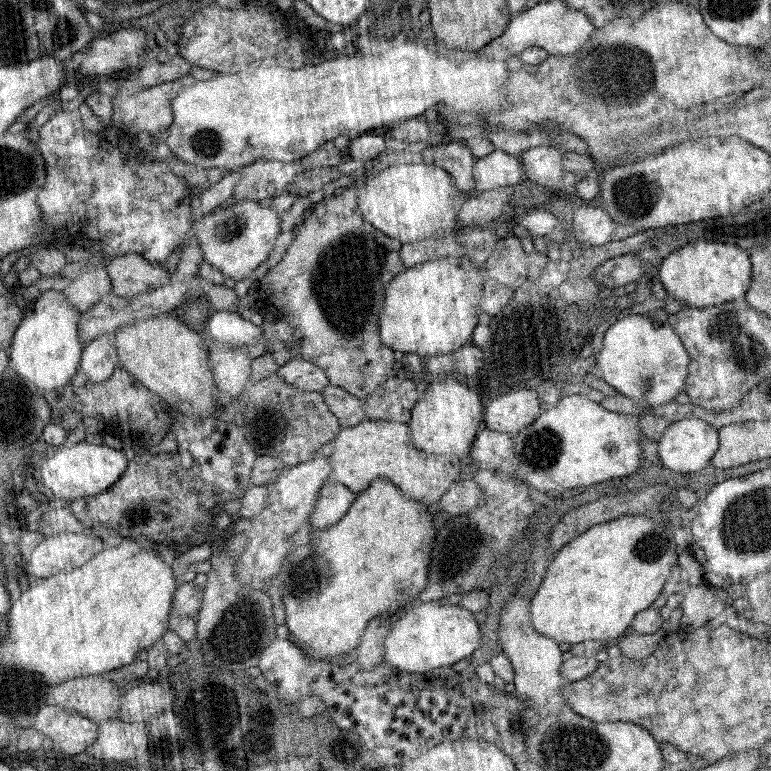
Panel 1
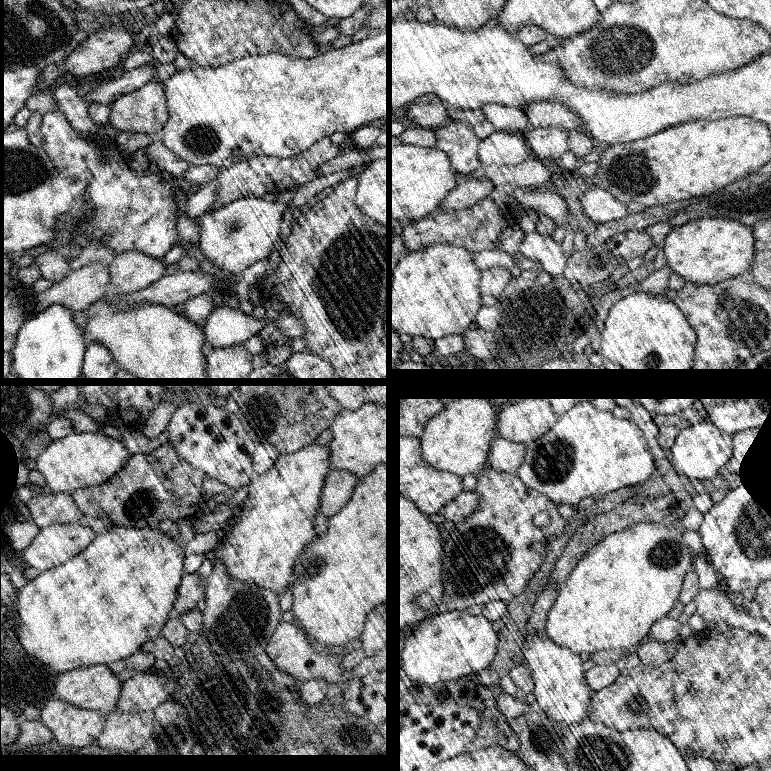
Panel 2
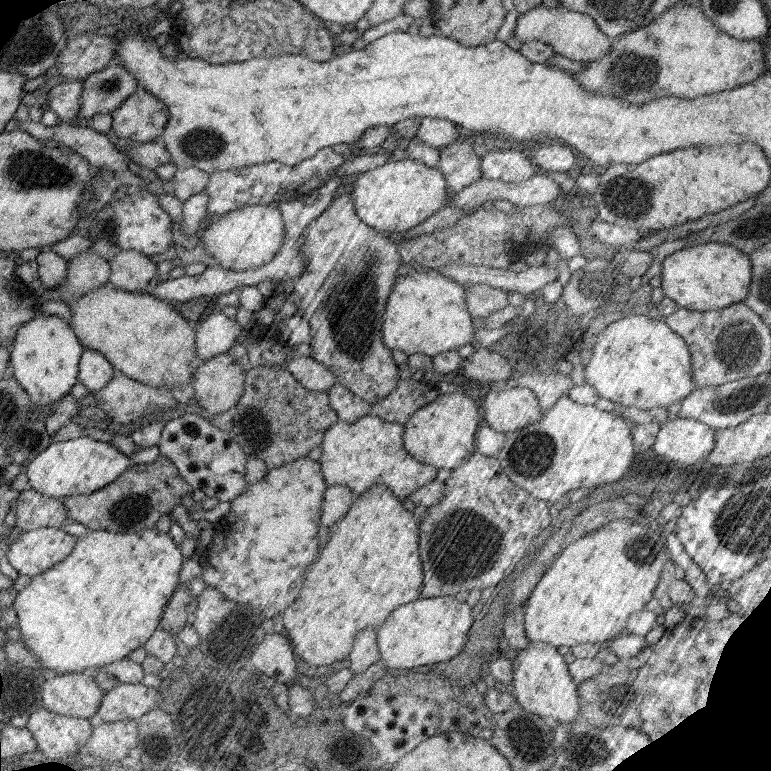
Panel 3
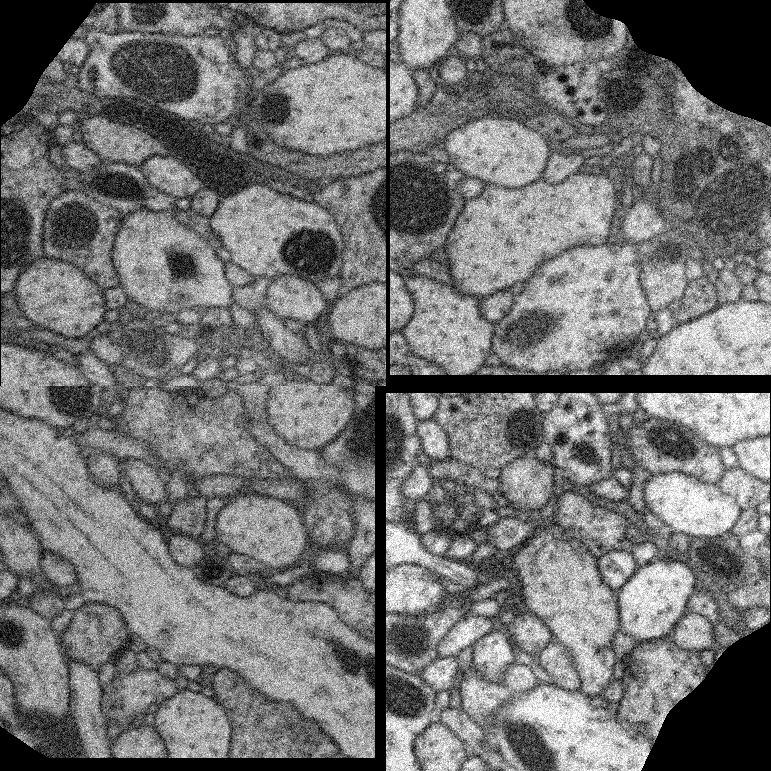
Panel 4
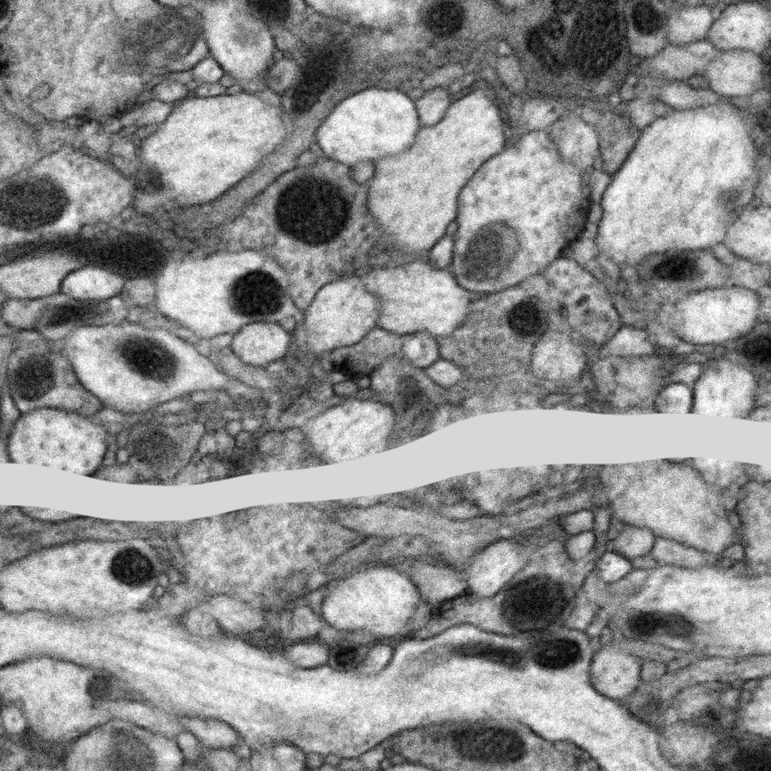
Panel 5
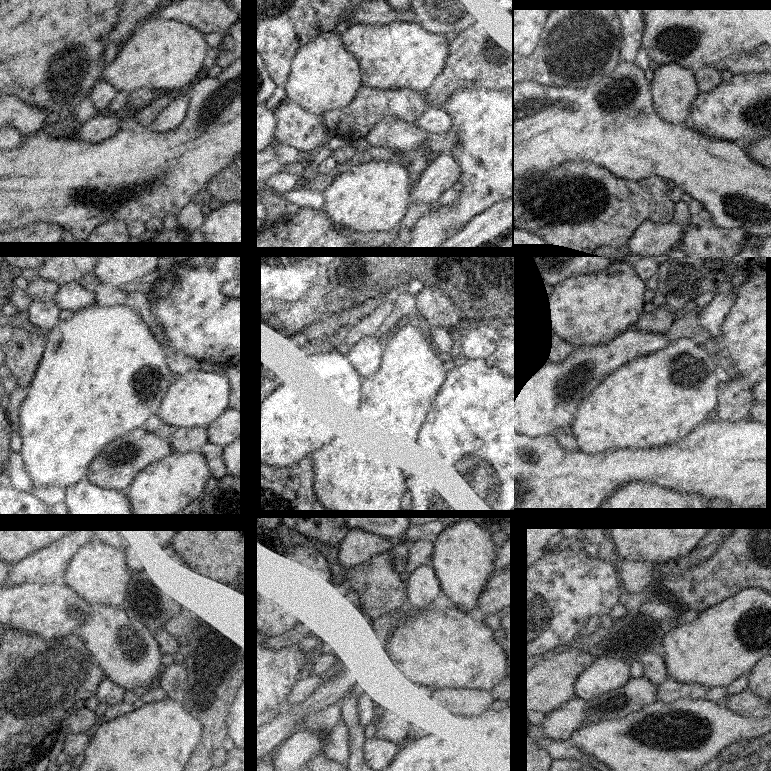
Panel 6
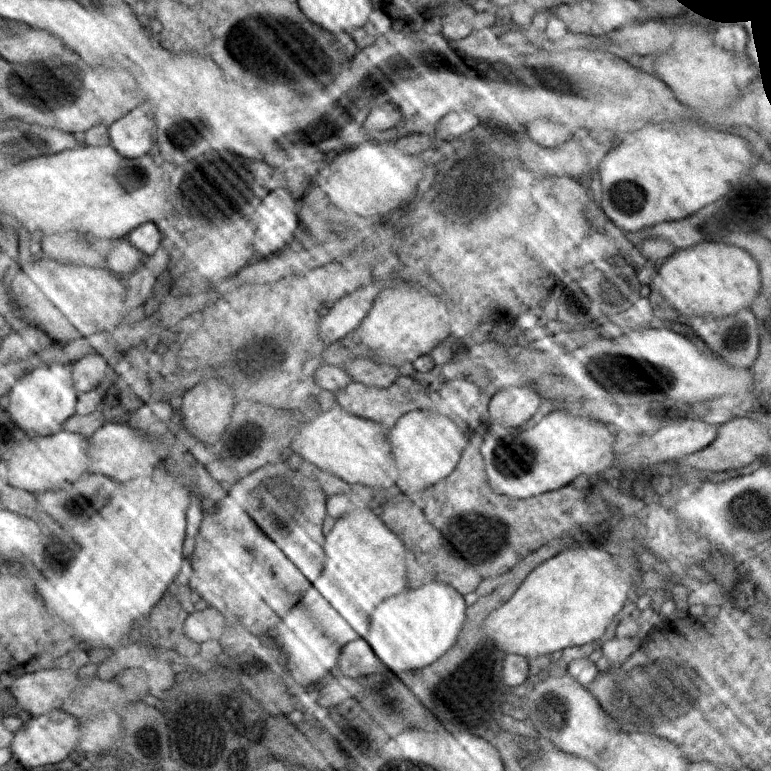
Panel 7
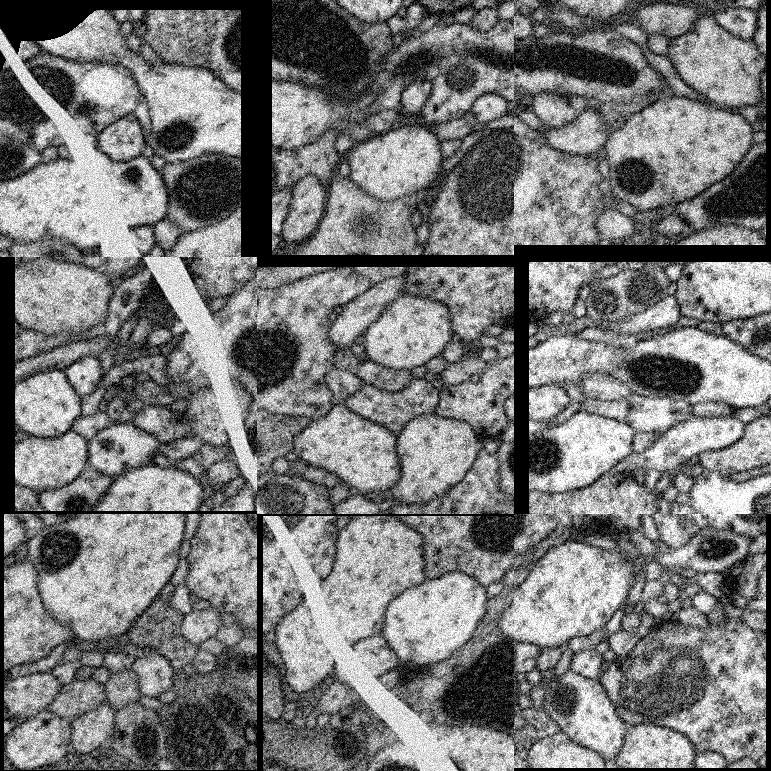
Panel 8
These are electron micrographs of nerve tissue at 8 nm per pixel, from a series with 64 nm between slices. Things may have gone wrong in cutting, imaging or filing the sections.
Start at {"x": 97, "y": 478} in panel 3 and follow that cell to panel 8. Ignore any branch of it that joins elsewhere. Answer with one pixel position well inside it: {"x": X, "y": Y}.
{"x": 41, "y": 463}

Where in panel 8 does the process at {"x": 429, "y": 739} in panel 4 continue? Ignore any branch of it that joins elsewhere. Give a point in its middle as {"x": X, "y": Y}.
{"x": 123, "y": 141}

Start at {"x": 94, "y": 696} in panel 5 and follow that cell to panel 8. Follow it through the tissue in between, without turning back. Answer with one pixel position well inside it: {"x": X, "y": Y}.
{"x": 727, "y": 70}

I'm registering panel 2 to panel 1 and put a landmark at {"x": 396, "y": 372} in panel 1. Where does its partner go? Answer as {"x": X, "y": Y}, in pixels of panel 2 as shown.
{"x": 402, "y": 355}

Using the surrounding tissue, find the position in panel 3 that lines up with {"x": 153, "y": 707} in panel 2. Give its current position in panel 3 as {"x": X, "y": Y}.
{"x": 144, "y": 717}

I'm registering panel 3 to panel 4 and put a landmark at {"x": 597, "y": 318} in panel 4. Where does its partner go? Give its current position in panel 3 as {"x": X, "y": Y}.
{"x": 246, "y": 549}

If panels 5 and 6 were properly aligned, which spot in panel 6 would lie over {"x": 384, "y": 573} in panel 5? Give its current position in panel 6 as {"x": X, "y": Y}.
{"x": 156, "y": 21}

